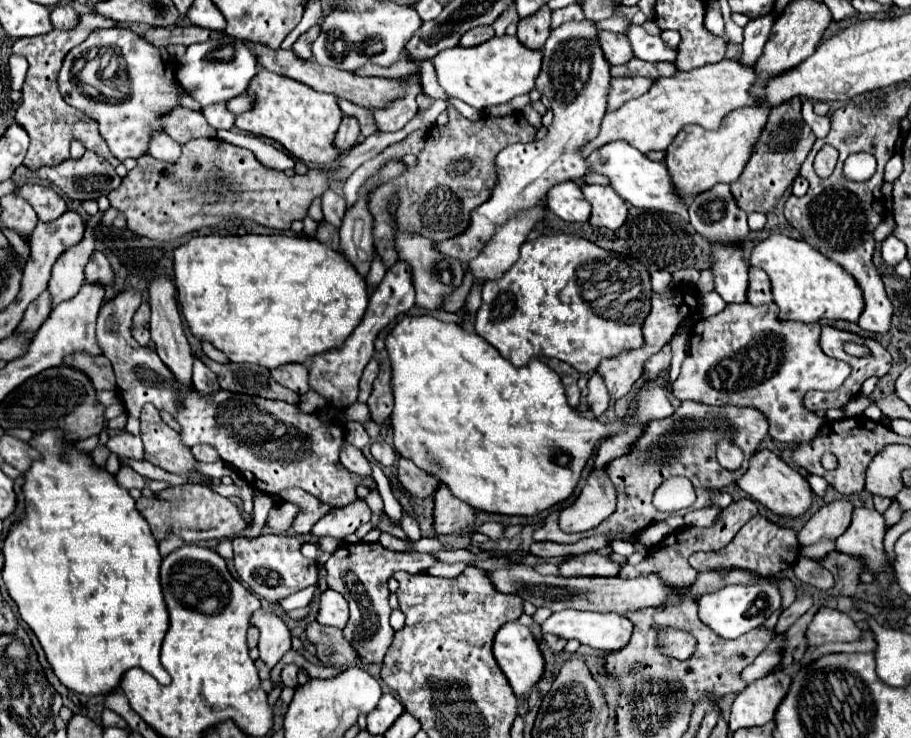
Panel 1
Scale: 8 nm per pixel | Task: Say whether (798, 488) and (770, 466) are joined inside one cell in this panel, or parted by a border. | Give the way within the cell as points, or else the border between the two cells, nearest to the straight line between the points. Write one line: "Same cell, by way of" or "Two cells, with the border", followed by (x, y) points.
Same cell, by way of (792, 488)

